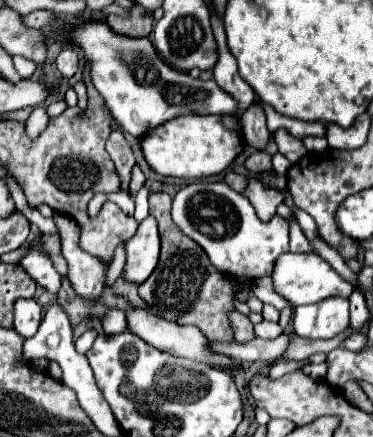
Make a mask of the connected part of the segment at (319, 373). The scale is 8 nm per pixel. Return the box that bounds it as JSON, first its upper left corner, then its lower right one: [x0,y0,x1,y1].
[302,363,328,381]

